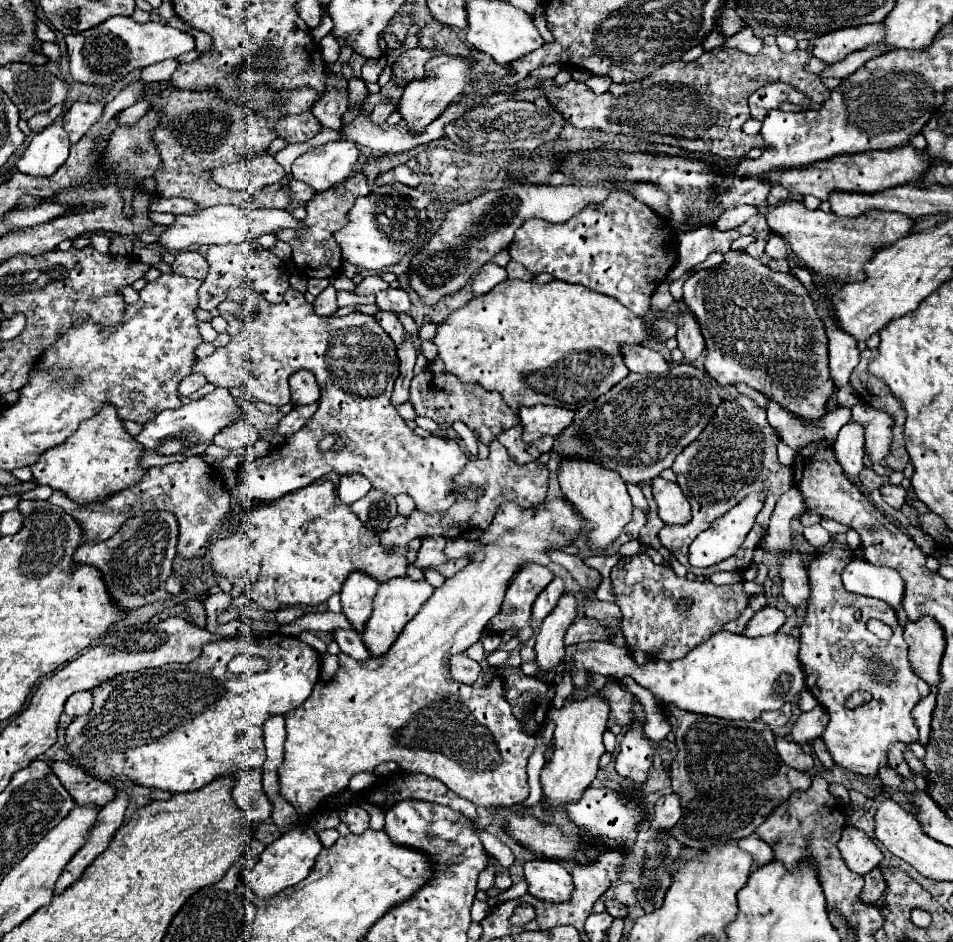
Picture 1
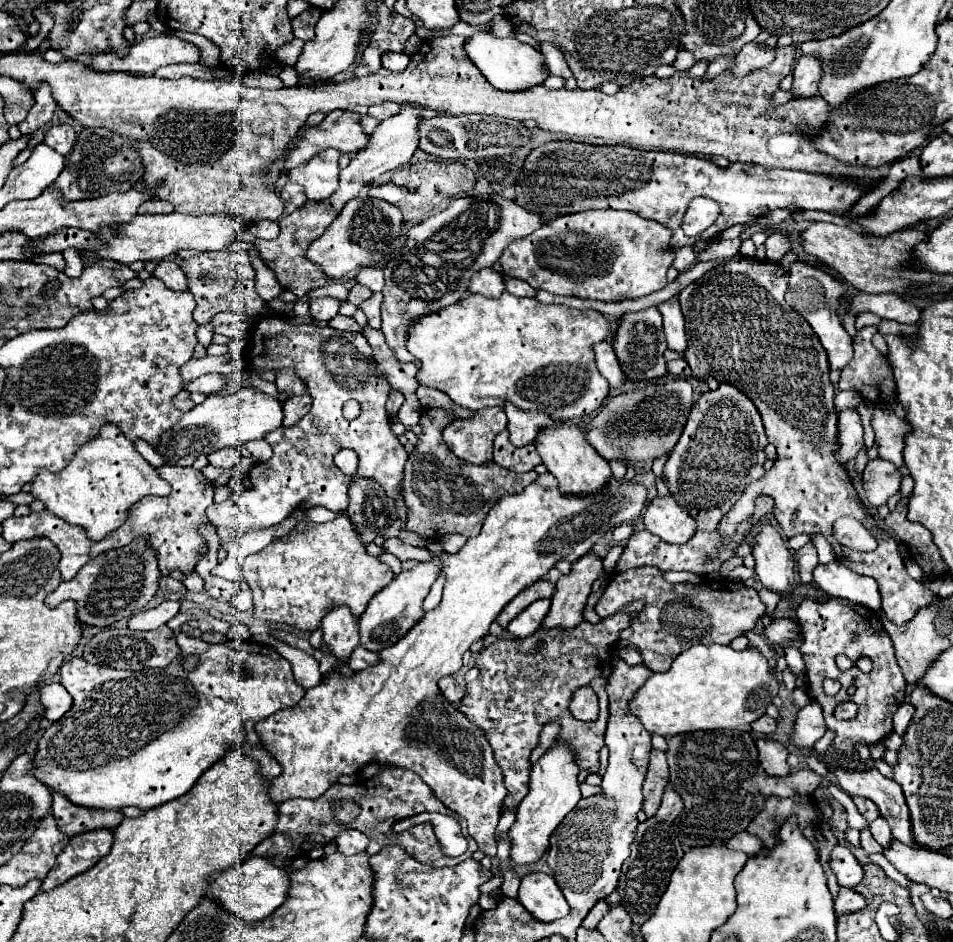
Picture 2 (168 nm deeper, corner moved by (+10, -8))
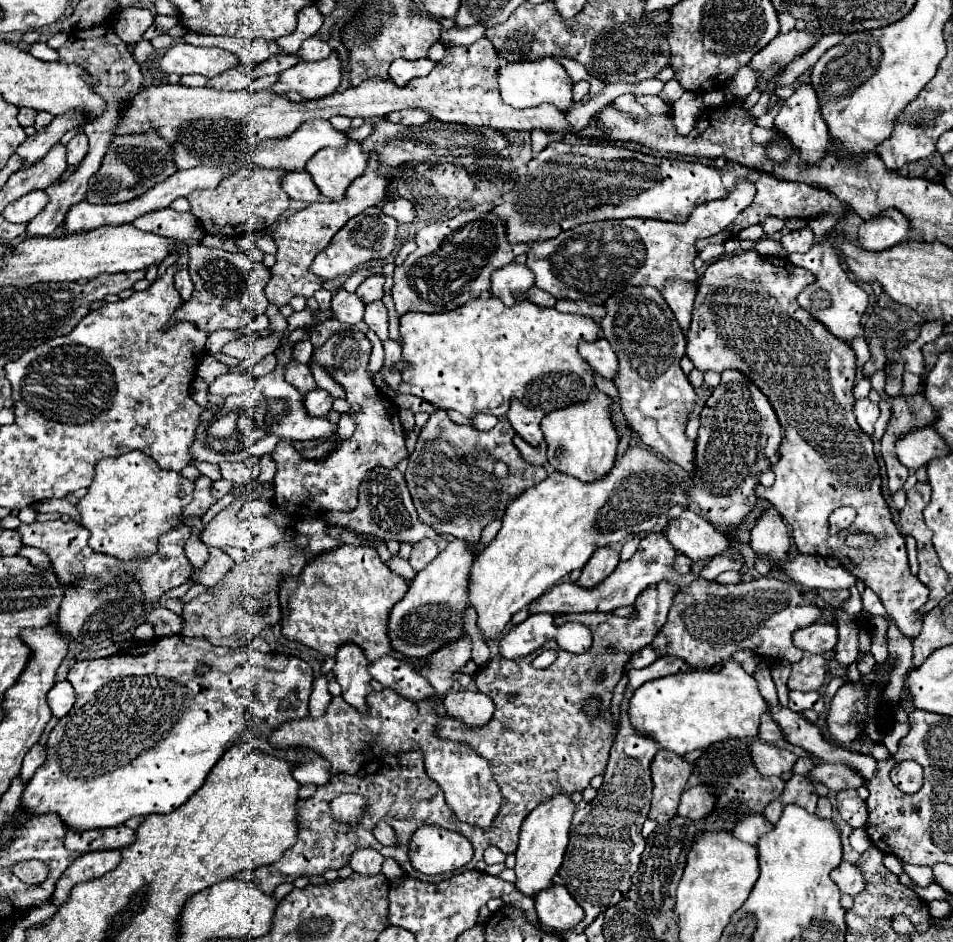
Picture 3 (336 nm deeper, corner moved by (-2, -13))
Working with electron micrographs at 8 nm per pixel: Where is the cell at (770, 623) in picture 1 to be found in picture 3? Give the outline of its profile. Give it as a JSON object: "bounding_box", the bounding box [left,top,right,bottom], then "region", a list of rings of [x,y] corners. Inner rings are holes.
{"bounding_box":[795,623,837,653],"region":[[[813,623],[811,627],[795,631],[795,645],[809,653],[831,653],[837,641],[833,623]]]}

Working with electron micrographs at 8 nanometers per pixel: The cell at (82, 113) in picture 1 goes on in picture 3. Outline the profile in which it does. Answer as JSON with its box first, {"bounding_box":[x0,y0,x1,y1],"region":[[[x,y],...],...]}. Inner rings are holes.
{"bounding_box":[67,135,89,167],"region":[[[77,135],[73,137],[69,143],[67,143],[67,163],[71,167],[77,167],[83,157],[87,155],[87,149],[89,149],[89,141],[85,135]]]}

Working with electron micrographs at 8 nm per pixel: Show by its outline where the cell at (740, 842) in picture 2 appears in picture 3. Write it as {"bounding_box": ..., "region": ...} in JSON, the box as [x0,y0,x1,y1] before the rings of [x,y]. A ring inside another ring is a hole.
{"bounding_box":[735,815,773,845],"region":[[[751,815],[751,817],[743,817],[743,821],[739,821],[739,825],[735,825],[735,837],[745,843],[757,845],[759,837],[771,829],[773,829],[773,825],[767,821],[765,815]]]}

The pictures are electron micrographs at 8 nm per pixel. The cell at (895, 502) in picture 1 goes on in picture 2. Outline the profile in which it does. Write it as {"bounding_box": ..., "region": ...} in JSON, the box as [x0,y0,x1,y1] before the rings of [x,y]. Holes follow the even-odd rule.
{"bounding_box":[863,458,901,508],"region":[[[875,458],[867,464],[863,472],[863,488],[871,508],[887,504],[887,500],[899,490],[899,486],[901,486],[901,474],[895,464],[881,458]]]}

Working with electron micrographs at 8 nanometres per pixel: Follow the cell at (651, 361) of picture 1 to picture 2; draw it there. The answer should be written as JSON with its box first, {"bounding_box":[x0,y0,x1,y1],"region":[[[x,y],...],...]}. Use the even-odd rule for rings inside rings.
{"bounding_box":[593,342,627,388],"region":[[[599,342],[599,344],[593,346],[593,350],[595,350],[597,368],[607,378],[609,386],[613,386],[613,388],[623,386],[627,382],[627,374],[623,372],[623,368],[619,364],[619,358],[615,356],[613,344],[611,342]]]}

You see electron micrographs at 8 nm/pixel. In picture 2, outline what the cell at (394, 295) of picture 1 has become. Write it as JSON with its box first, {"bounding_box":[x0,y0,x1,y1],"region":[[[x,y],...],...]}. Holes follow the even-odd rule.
{"bounding_box":[361,294,383,328],"region":[[[373,294],[369,300],[365,300],[361,304],[361,310],[367,316],[367,324],[371,328],[381,328],[381,320],[379,320],[379,312],[381,312],[381,304],[383,304],[383,294]]]}

